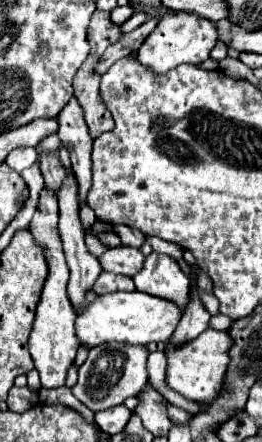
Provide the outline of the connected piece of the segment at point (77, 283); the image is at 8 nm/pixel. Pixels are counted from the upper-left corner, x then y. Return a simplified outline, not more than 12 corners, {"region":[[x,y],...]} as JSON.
{"region":[[71,173],[57,193],[59,235],[71,269],[69,299],[75,311],[101,275],[85,247],[77,181]]}

